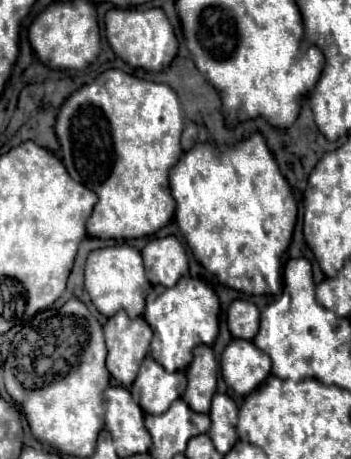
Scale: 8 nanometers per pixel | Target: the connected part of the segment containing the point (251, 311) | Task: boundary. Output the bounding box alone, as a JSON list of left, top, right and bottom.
[227,299,259,341]

